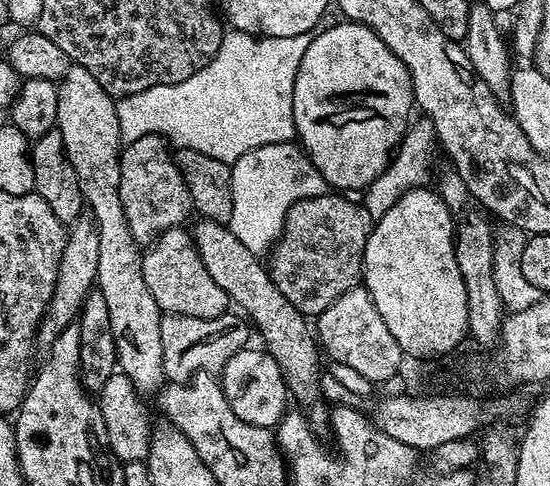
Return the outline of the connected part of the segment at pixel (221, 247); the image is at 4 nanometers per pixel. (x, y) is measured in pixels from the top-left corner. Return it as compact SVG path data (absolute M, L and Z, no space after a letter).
M202 218L196 221L195 228L193 227L195 249L197 254L201 254L201 262L205 262L205 270L209 270L213 282L217 282L217 286L227 292L230 303L234 307L236 304L240 308L236 309L254 327L255 324L259 327L259 332L263 335L262 347L277 362L294 403L296 400L297 403L304 404L299 406L305 409L307 419L316 429L326 429L329 424L329 408L326 403L320 402L321 348L308 317L297 311L293 302L289 302L289 298L285 298L285 294L277 290L268 265L255 256L253 250L248 250L243 245L230 226Z

